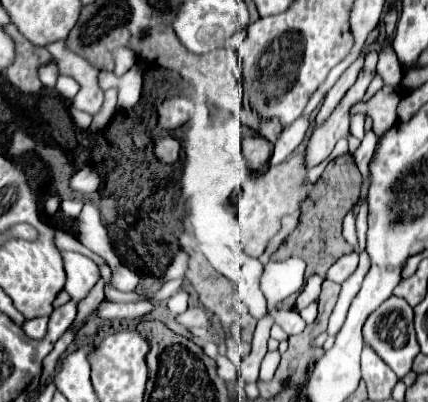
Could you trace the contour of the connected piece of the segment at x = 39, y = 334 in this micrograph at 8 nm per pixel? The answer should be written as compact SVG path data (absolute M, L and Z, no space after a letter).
M33 318L33 320L27 320L23 324L23 332L27 336L35 336L37 340L41 340L47 334L47 322L49 322L49 318Z

